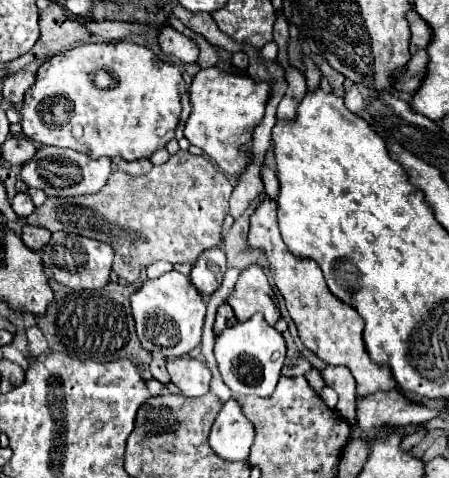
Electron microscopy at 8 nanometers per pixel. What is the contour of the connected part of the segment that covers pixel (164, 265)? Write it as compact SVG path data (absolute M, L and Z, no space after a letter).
M158 261L149 265L147 267L146 272L147 272L148 278L155 279L155 278L158 278L161 274L164 274L166 272L173 270L173 268L174 268L174 265L169 262Z

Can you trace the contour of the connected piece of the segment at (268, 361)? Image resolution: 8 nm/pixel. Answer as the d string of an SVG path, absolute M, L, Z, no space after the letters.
M254 314L248 322L236 322L218 334L214 344L214 356L224 384L234 394L256 394L270 396L278 384L282 362L286 356L286 344L274 326L264 322L262 314Z

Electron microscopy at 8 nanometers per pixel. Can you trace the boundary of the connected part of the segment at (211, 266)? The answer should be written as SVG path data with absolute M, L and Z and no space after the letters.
M212 246L204 250L192 266L190 280L202 294L212 294L224 276L226 270L226 254L222 248Z

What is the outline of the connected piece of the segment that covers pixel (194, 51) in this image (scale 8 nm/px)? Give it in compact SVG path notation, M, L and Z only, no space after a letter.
M162 26L158 34L158 44L166 54L180 58L182 62L196 62L198 60L198 46L192 38L180 34L172 26Z

